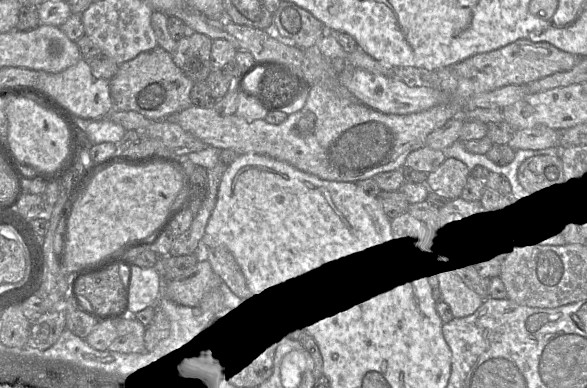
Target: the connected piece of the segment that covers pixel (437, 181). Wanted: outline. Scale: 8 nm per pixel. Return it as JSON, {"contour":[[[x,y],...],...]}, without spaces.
{"contour":[[[447,158],[435,171],[428,174],[426,186],[429,191],[440,193],[454,200],[461,197],[470,172],[462,161]]]}

